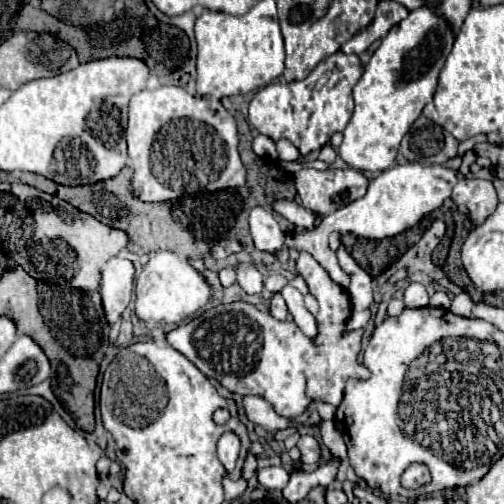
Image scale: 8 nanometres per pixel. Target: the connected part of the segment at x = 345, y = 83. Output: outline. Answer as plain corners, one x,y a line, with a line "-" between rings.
336,52
330,58
324,58
304,80
272,82
260,88
250,100
248,122
272,140
290,140
300,150
300,160
304,160
306,154
320,150
334,132
346,128
354,108
352,88
360,76
362,64
358,56

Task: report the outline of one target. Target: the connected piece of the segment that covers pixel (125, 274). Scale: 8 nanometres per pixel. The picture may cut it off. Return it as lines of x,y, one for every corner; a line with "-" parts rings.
110,258
102,268
100,280
100,296
106,312
106,320
110,326
122,316
126,310
134,288
134,266
126,258

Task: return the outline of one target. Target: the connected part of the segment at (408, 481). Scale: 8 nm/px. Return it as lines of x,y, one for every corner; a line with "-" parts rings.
412,464
404,474
402,474
402,486
404,488
420,488
430,482
430,470
422,464

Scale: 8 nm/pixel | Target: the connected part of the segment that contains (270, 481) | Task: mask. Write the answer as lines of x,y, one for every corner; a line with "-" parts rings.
270,466
270,468
258,468
256,478
258,478
260,486
264,486
266,490
282,490
286,486
290,474
284,468

